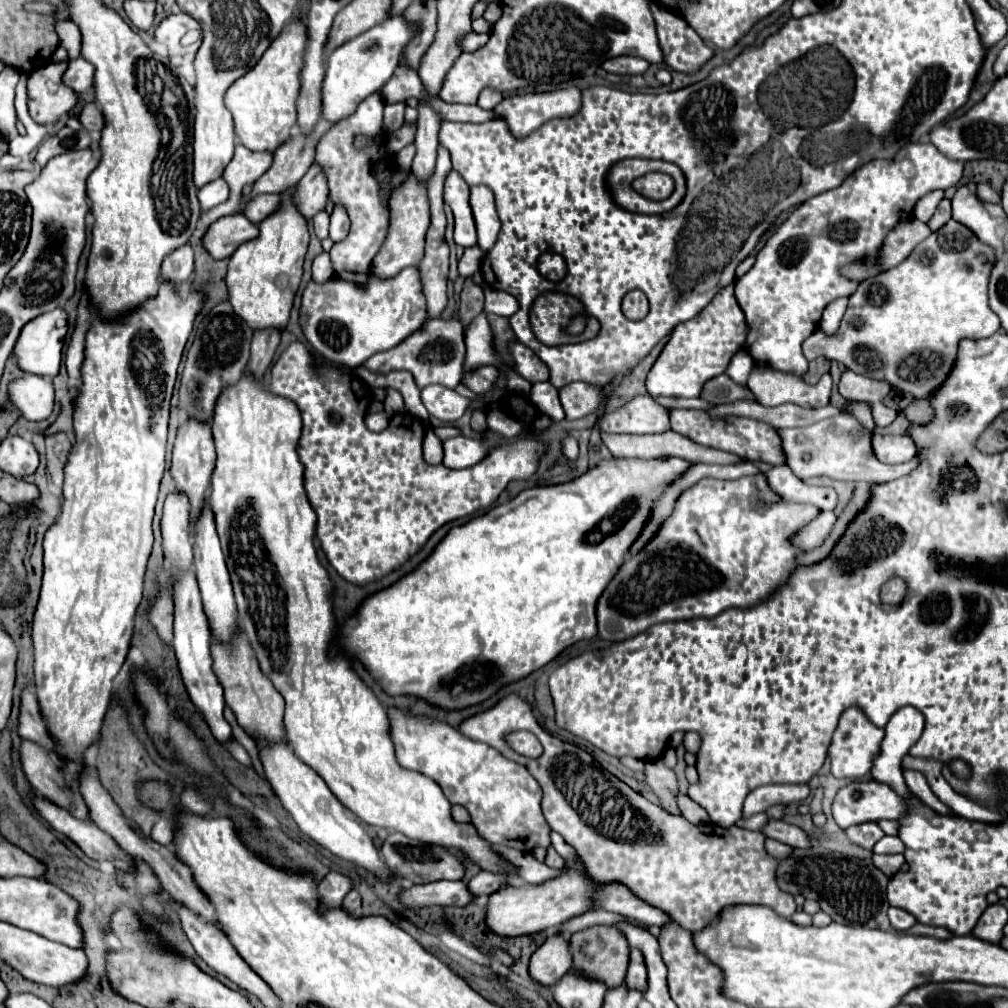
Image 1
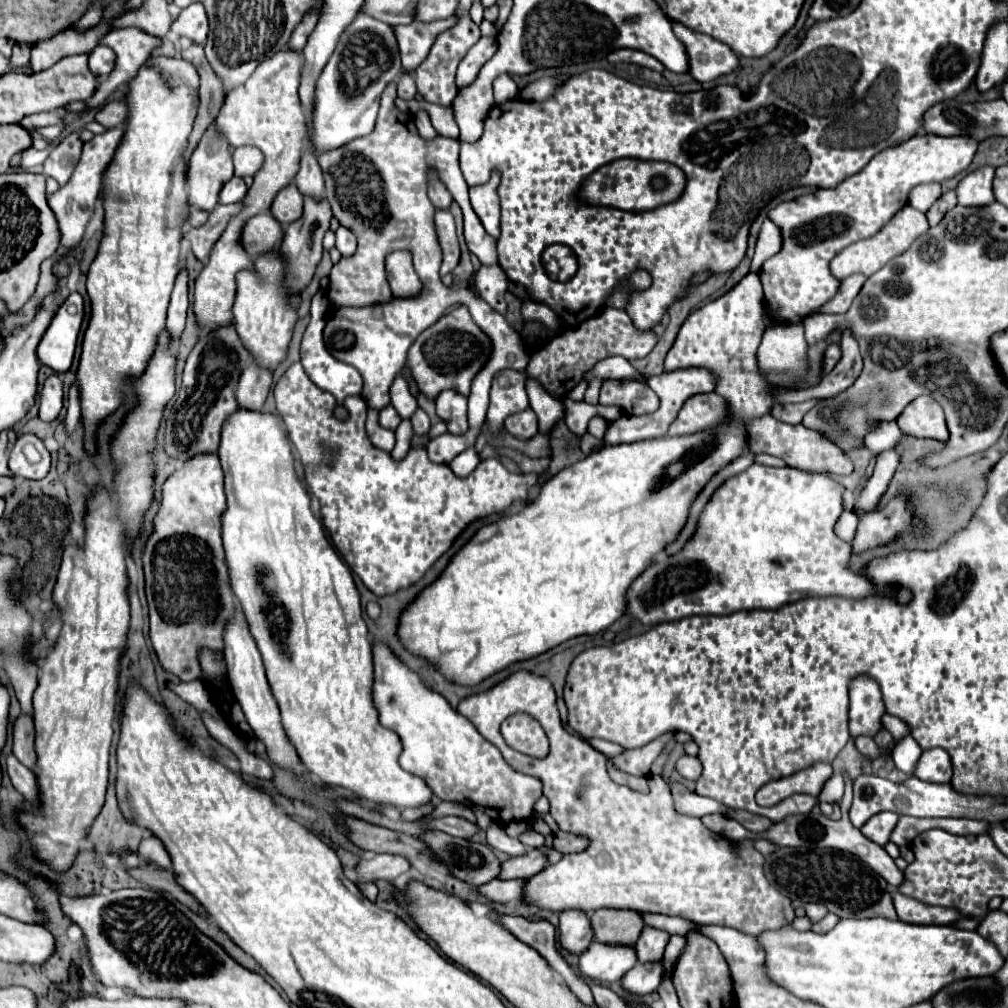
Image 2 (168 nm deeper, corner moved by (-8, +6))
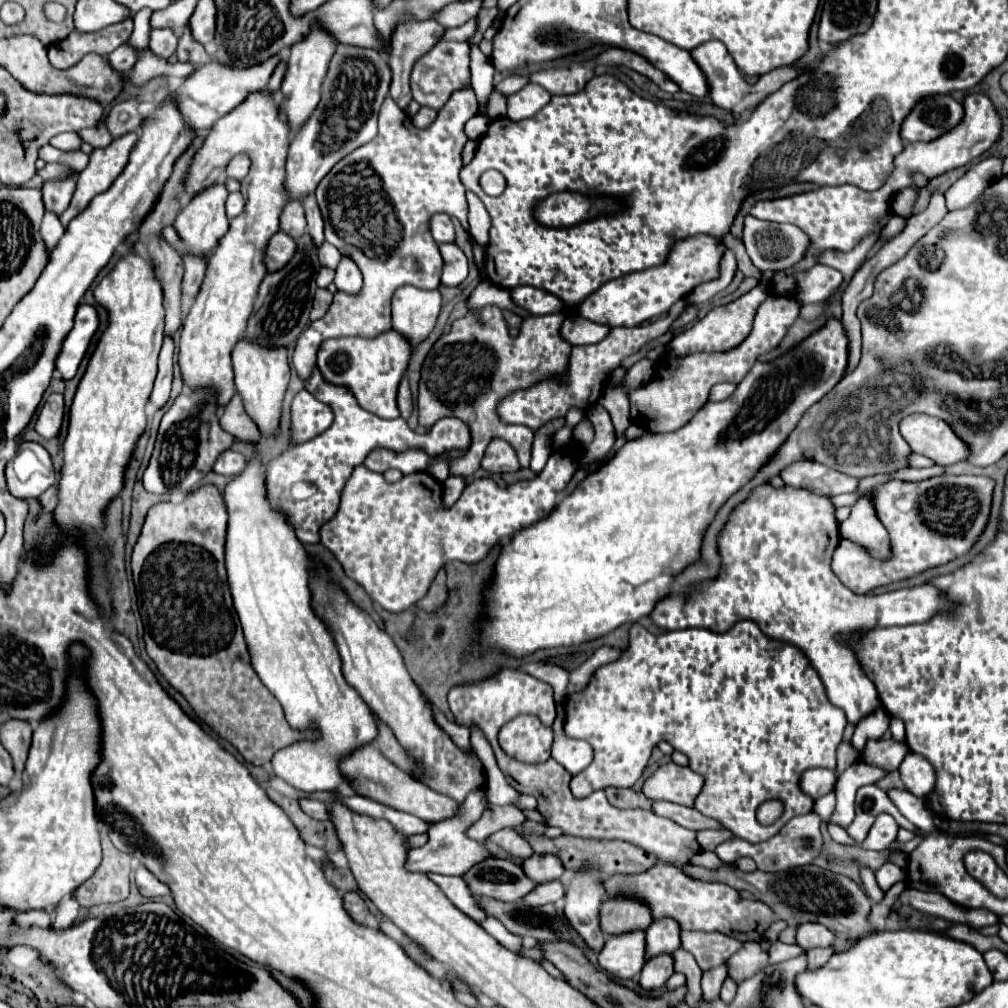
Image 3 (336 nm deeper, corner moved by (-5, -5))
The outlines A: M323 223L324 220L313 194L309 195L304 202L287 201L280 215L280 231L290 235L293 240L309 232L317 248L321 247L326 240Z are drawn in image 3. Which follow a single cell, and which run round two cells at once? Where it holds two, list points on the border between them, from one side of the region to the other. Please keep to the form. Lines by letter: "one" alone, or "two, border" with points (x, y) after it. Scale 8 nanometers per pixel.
A: two, border (303, 202), (305, 217), (306, 231)

